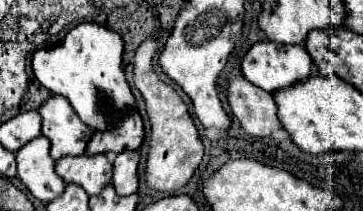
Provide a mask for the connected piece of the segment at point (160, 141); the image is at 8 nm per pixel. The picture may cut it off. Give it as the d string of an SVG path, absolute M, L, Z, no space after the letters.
M146 39L134 57L134 85L140 89L146 101L146 111L152 125L152 139L150 139L150 151L146 159L146 183L152 189L172 193L180 187L184 187L190 177L194 175L196 167L200 165L204 157L204 145L198 135L198 129L188 113L188 107L180 99L180 95L174 91L172 85L164 83L158 73L154 71L152 59L158 51L158 39Z

